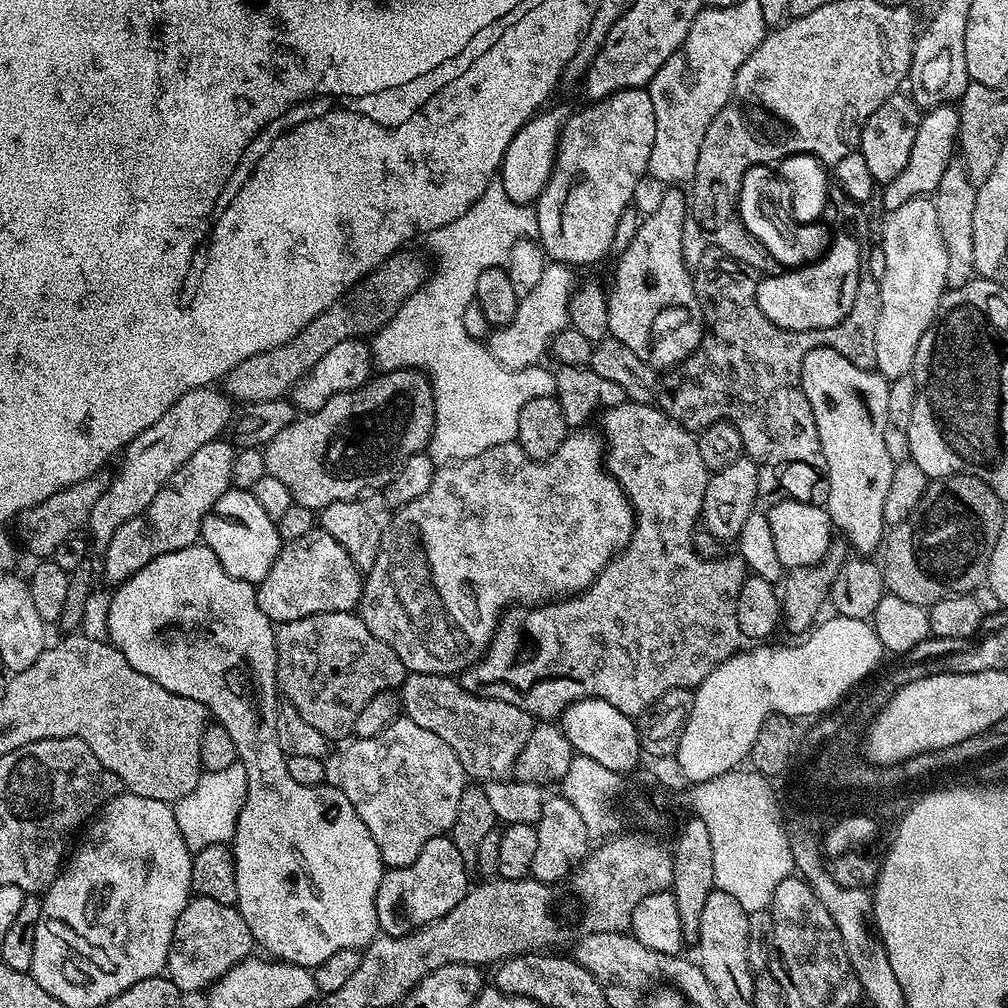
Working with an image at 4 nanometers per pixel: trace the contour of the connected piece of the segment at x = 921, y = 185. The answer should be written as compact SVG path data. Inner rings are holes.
M955 105L934 107L923 113L906 166L900 174L885 183L881 189L880 195L883 198L883 206L887 213L893 212L899 206L904 206L906 202L916 196L925 197L935 193L938 182L942 180L943 174L953 163L958 146L959 132L960 114Z

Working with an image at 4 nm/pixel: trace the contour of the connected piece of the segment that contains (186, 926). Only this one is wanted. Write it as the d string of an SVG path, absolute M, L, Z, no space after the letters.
M193 895L182 914L178 914L168 951L166 975L182 994L203 993L222 979L235 964L249 959L253 955L252 948L254 941L250 926L246 926L246 918L242 918L239 908L214 902L214 898Z

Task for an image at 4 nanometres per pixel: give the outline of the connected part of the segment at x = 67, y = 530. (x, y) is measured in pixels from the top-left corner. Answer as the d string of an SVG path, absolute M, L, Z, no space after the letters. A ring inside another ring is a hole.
M104 474L91 476L74 486L58 490L58 494L50 494L46 502L38 502L38 506L30 506L25 512L21 512L14 527L17 532L15 535L18 540L20 535L25 550L33 552L36 558L50 558L62 541L77 535L87 525L94 510L94 502L102 498L102 494L108 488L108 481L109 477Z

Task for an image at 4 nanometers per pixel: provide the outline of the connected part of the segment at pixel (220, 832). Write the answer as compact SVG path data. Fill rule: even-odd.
M234 763L224 770L205 771L198 786L194 786L190 794L186 794L174 804L178 830L182 830L186 846L195 853L206 846L228 844L236 837L236 823L246 802L247 793L248 775L243 763Z

